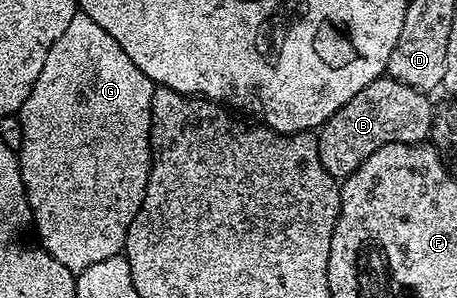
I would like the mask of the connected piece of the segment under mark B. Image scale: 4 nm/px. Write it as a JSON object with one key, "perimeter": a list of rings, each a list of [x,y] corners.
{"perimeter":[[[380,77],[369,85],[365,85],[365,89],[361,89],[361,93],[349,97],[349,101],[345,101],[345,105],[341,105],[341,109],[337,109],[337,113],[333,113],[333,117],[329,117],[322,127],[318,128],[317,138],[321,165],[325,165],[327,172],[337,181],[342,181],[349,178],[359,168],[365,161],[365,157],[373,157],[373,153],[377,153],[377,149],[381,149],[385,145],[423,143],[430,136],[433,114],[433,106],[431,107],[431,103],[427,99],[430,98],[424,92],[390,77]]]}

